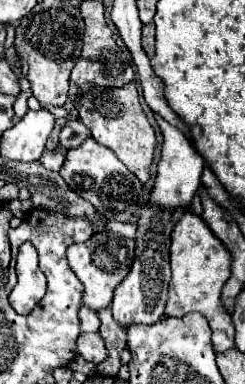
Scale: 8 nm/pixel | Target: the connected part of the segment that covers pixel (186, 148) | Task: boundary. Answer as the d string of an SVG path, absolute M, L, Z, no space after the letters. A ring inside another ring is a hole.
M156 115L156 123L160 127L160 133L164 137L160 147L160 161L158 161L158 175L152 189L152 203L158 207L184 207L192 201L196 189L200 187L200 175L204 169L204 159L200 159L198 151L192 147L190 139L174 125L164 121L160 115Z

